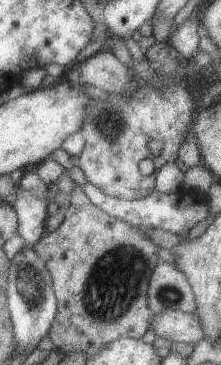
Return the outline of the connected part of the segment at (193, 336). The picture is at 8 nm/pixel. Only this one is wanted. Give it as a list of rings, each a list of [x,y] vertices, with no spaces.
[[[162,311],[159,315],[151,316],[148,329],[154,330],[156,337],[161,336],[170,342],[193,342],[195,344],[203,339],[203,330],[196,312]]]

